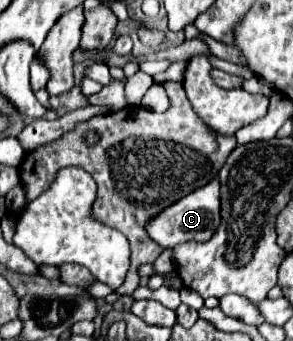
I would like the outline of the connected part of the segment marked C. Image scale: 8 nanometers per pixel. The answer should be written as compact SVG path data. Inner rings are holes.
M213 179L205 187L195 189L193 193L185 195L183 199L179 199L177 203L173 203L165 211L161 211L161 215L157 215L153 221L149 221L147 233L161 247L173 249L179 243L187 243L187 241L203 243L203 241L211 239L211 235L215 233L215 227L219 227L219 181L217 179Z

